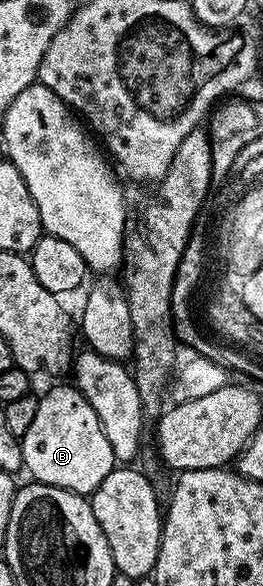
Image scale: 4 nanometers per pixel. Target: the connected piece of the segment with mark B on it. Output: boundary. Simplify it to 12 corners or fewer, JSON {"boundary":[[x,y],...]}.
{"boundary":[[75,385],[39,395],[23,469],[91,496],[117,461]]}

